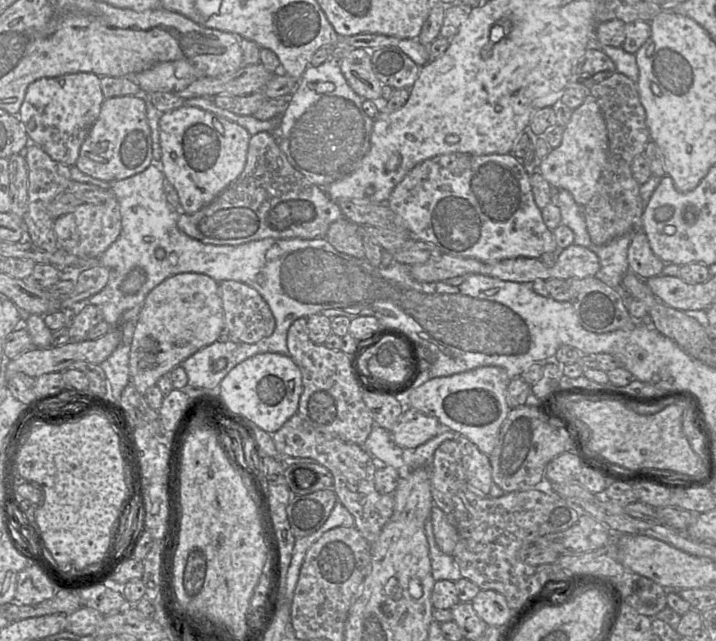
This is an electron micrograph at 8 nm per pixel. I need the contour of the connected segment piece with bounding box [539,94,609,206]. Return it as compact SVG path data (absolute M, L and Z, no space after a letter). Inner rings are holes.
M587 95L584 102L573 110L565 126L561 144L540 161L539 172L558 189L571 193L581 206L589 203L596 192L596 186L608 159L608 133L604 116L596 99Z

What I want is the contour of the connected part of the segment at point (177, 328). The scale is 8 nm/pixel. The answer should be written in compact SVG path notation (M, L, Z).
M181 273L156 286L138 315L129 352L130 382L141 395L184 360L218 341L224 328L219 283L205 274Z

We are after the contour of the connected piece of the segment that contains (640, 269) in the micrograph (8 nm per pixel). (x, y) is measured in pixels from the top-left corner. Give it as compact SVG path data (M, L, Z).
M639 229L632 233L627 260L630 271L642 279L661 275L665 266L651 250L646 234Z

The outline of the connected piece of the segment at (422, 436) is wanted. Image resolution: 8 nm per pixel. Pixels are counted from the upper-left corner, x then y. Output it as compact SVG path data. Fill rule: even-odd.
M406 407L396 421L391 436L396 445L413 451L440 433L440 422L412 407Z

